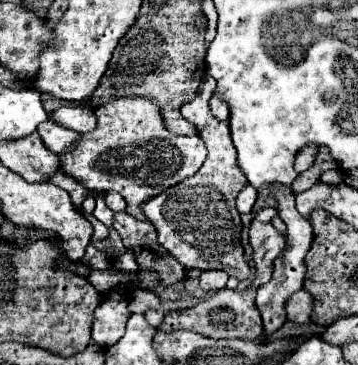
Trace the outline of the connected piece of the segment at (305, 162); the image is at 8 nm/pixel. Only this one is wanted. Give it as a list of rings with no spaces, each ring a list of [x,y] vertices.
[[[306,146],[306,148],[300,150],[300,154],[296,156],[296,162],[294,162],[294,170],[296,170],[298,174],[302,174],[304,170],[308,170],[308,168],[312,166],[316,150],[318,150],[318,148],[314,148],[314,146]]]

